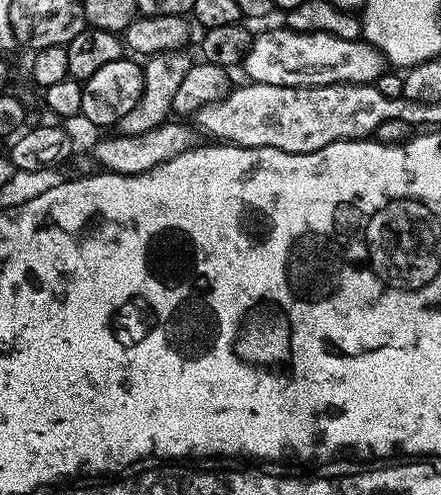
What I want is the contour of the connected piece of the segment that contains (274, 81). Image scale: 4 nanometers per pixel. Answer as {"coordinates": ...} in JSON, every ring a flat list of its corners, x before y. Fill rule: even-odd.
{"coordinates":[[287,26,272,28,255,37,250,50,244,55,242,71,253,84,266,86,294,86,295,88,309,88,310,86,326,86,327,84,375,84,379,76,386,71,386,59,383,53,367,40,347,40,334,38,325,32,295,32]]}

